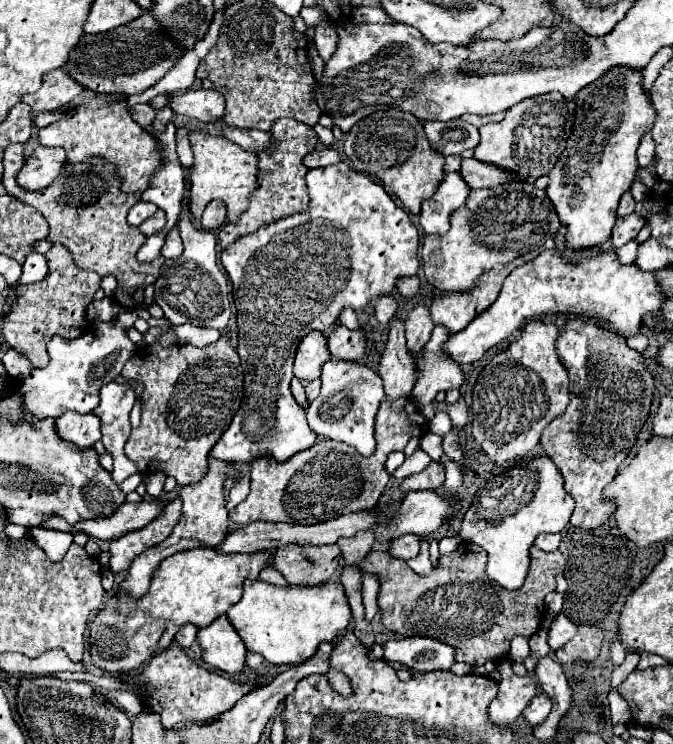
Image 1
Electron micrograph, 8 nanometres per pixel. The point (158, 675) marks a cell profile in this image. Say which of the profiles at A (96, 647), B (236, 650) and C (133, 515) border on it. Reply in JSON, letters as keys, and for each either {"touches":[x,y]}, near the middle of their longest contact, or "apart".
{"A":{"touches":[155,654]},"B":{"touches":[208,667]},"C":"apart"}

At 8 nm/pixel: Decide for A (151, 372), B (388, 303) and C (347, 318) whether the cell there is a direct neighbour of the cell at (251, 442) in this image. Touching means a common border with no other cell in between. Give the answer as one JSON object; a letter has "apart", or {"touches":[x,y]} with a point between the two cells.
{"A":{"touches":[239,404]},"B":{"touches":[381,295]},"C":{"touches":[342,309]}}

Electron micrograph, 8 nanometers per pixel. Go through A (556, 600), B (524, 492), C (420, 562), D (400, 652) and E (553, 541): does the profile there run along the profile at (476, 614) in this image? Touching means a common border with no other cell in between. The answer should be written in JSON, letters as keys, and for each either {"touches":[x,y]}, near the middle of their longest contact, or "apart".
{"A":{"touches":[545,596]},"B":{"touches":[487,562]},"C":{"touches":[422,574]},"D":{"touches":[431,638]},"E":{"touches":[544,550]}}

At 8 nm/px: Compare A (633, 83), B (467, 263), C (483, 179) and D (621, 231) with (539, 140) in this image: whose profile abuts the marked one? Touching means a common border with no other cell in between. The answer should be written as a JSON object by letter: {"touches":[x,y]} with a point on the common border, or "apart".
{"A":{"touches":[567,138]},"B":{"touches":[525,180]},"C":{"touches":[496,166]},"D":"apart"}

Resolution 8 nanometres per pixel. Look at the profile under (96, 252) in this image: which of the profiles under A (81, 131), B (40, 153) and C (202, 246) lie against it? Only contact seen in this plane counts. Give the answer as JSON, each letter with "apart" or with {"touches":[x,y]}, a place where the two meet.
{"A":{"touches":[111,165]},"B":{"touches":[40,189]},"C":{"touches":[158,272]}}

